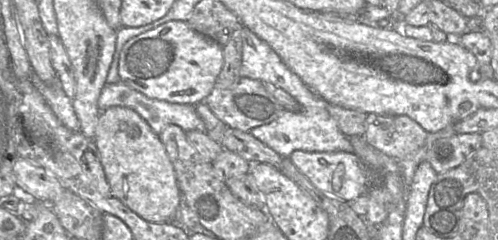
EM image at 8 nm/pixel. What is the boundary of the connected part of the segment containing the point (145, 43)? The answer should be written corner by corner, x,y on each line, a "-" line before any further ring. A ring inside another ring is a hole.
168,21
123,45
118,76
119,82
149,98
196,105
211,93
222,67
222,45
196,32
185,21

